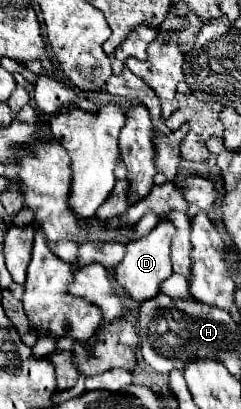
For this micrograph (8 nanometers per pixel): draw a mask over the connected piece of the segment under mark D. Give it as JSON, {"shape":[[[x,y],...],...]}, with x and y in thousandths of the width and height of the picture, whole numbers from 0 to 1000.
{"shape":[[[668,531],[643,560],[610,579],[527,594],[527,619],[477,658],[477,682],[494,687],[510,711],[535,726],[552,726],[568,741],[593,741],[643,726],[660,716],[668,687],[718,667],[710,663],[710,584],[718,579],[726,579],[726,550],[693,531]]]}

